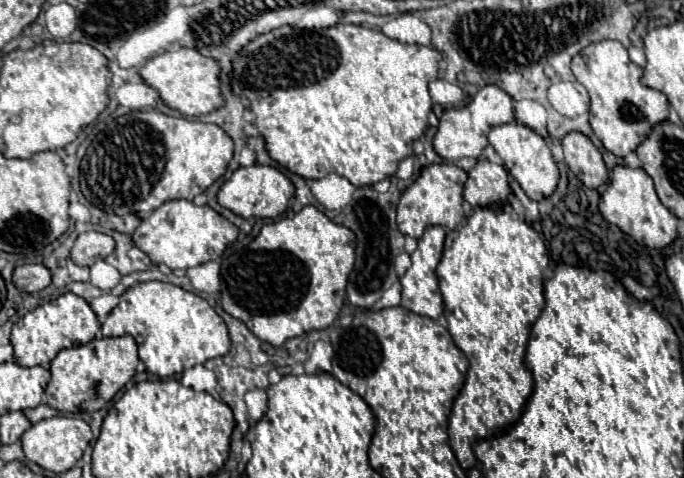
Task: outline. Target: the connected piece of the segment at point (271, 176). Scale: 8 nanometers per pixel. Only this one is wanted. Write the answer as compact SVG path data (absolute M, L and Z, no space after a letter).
M254 164L248 168L238 168L232 178L224 182L218 192L218 202L242 218L278 218L288 210L294 194L296 186L278 168Z

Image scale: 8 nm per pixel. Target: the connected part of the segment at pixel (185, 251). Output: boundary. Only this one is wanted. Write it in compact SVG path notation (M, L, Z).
M170 200L156 208L150 218L142 220L132 234L132 240L148 254L152 264L166 264L172 270L188 270L222 256L238 234L240 230L210 206L196 206L190 200Z

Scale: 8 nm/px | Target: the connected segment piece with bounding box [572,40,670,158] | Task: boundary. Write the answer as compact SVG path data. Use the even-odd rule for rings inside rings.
M610 40L586 46L582 54L574 56L572 72L592 98L590 126L594 134L600 138L604 148L618 158L626 158L630 152L634 152L650 136L656 124L668 120L668 98L640 82L642 68L630 60L628 50L620 42Z

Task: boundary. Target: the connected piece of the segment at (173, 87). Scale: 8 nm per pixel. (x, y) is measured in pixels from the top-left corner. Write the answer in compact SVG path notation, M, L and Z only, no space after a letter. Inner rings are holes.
M174 48L160 56L154 56L140 70L142 78L160 92L160 98L166 106L178 110L184 116L200 116L214 112L224 106L220 92L220 64L214 58L202 56L194 48Z

